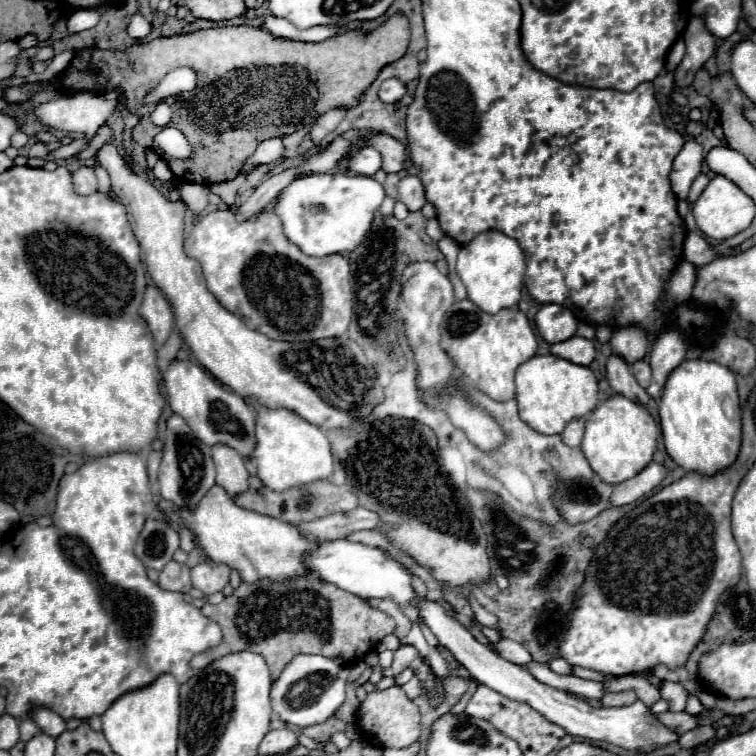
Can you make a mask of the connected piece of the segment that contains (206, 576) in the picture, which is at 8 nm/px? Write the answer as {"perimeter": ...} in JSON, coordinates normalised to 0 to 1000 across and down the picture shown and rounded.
{"perimeter":[[[271,741],[258,751],[253,751],[253,767],[255,767],[255,775],[263,778],[271,788],[279,788],[284,783],[295,783],[295,778],[300,775],[303,751],[295,746],[282,746]]]}

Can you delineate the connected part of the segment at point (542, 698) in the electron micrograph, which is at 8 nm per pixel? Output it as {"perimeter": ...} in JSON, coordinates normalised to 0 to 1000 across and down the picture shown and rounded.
{"perimeter":[[[552,791],[549,799],[554,804],[557,823],[570,831],[570,836],[578,841],[581,852],[586,852],[623,889],[623,894],[631,902],[647,907],[649,913],[655,913],[655,915],[660,915],[660,918],[665,918],[676,926],[687,926],[687,929],[700,931],[713,944],[718,944],[724,952],[739,958],[750,971],[808,981],[808,984],[821,987],[821,989],[835,992],[835,995],[864,995],[872,987],[880,987],[880,984],[898,979],[898,971],[888,968],[861,942],[861,937],[856,937],[848,926],[843,926],[840,931],[827,934],[827,937],[784,937],[774,926],[763,926],[753,915],[742,915],[742,913],[734,913],[724,905],[713,905],[713,899],[708,899],[708,894],[702,894],[694,884],[657,868],[652,860],[647,860],[644,854],[631,849],[615,833],[612,825],[594,817],[581,796],[560,796],[560,794]]]}

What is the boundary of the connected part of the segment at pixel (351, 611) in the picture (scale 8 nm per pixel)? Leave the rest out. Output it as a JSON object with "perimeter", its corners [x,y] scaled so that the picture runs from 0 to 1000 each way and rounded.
{"perimeter":[[[419,762],[393,765],[385,770],[343,767],[340,772],[319,772],[308,788],[292,799],[271,799],[266,810],[284,820],[295,831],[295,849],[253,873],[258,886],[274,884],[274,878],[306,865],[329,860],[345,865],[358,886],[358,897],[366,899],[374,884],[393,865],[422,865],[440,873],[451,873],[456,881],[478,876],[485,862],[499,857],[507,841],[520,839],[522,820],[493,804],[485,794],[451,780],[443,772],[433,772]]]}

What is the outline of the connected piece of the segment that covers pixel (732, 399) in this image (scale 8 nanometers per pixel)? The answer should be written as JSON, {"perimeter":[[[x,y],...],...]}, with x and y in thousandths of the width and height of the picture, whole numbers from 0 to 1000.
{"perimeter":[[[938,476],[901,479],[885,495],[872,534],[872,550],[874,550],[880,595],[896,616],[914,624],[935,624],[935,630],[940,630],[940,624],[951,624],[951,619],[967,619],[967,614],[972,614],[972,603],[978,603],[978,593],[980,593],[980,537],[978,537],[972,495],[964,487]]]}

